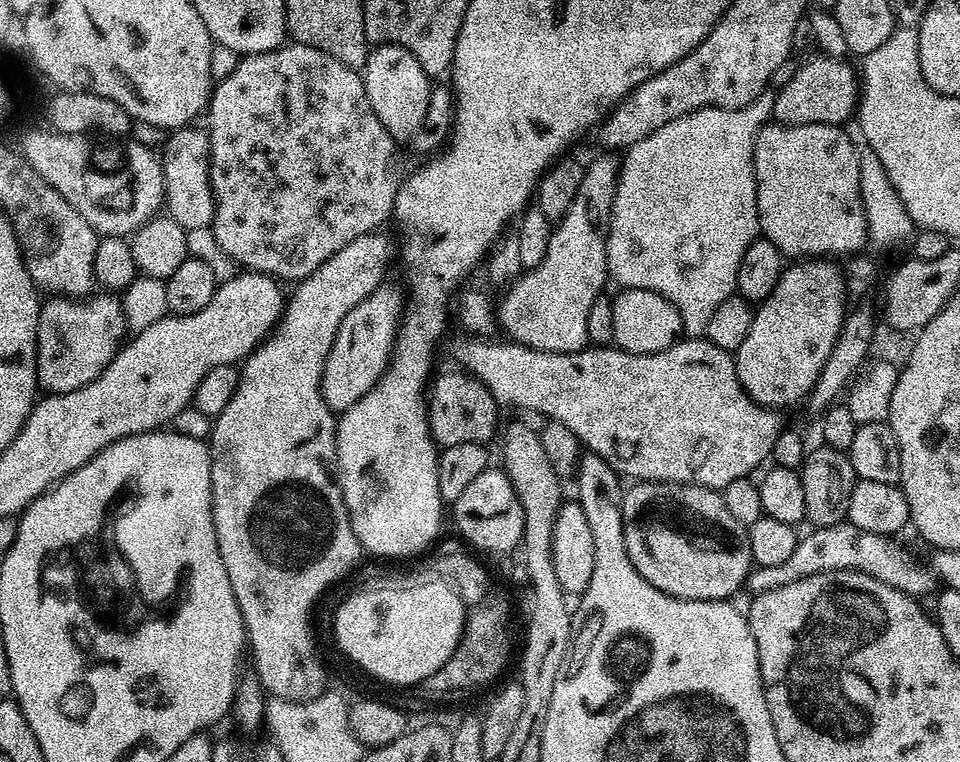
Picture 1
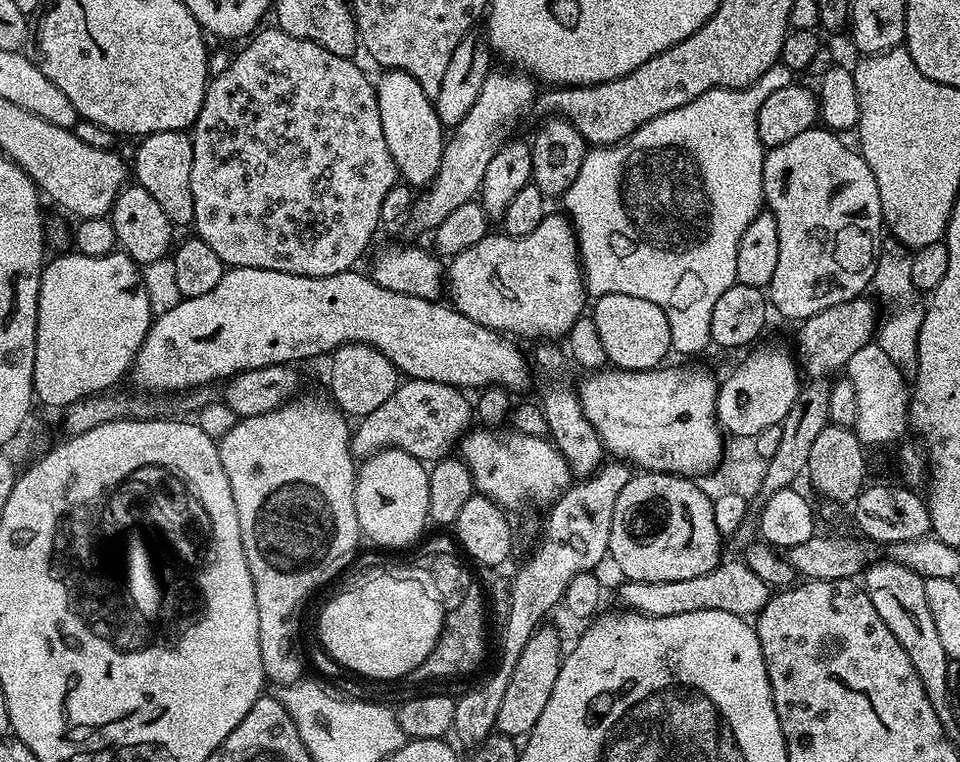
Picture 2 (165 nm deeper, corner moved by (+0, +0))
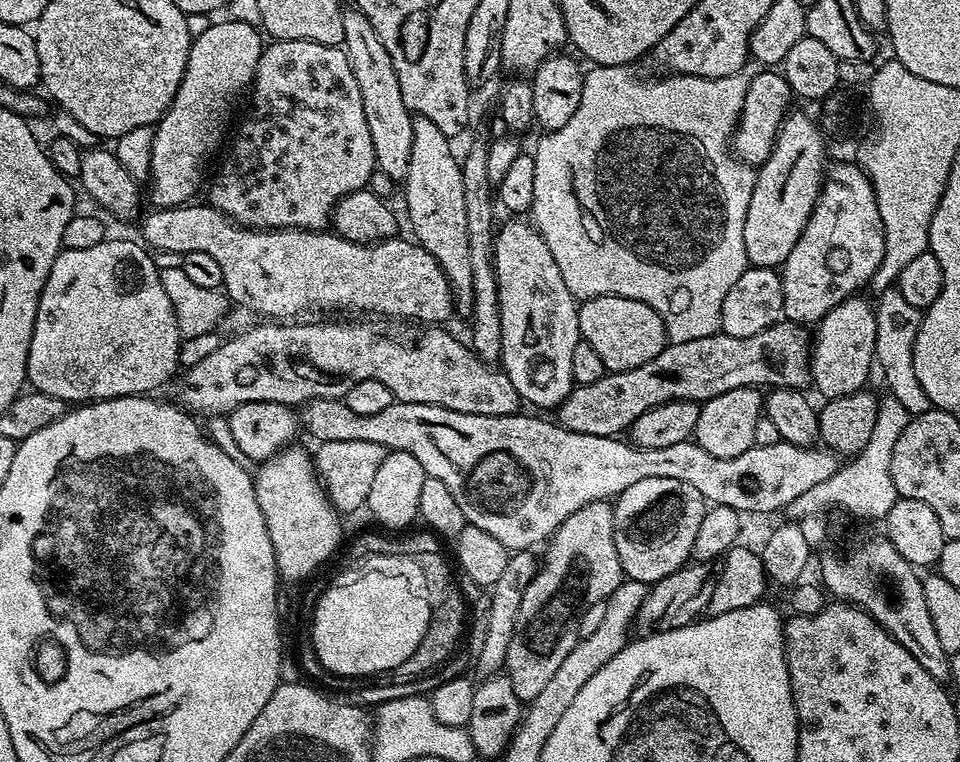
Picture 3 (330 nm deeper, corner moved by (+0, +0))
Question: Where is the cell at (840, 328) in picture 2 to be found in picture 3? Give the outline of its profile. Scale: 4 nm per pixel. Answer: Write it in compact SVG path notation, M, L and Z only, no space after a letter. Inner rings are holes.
M786 319L771 324L766 330L758 330L758 334L750 334L750 338L734 338L717 334L710 338L694 338L694 342L677 344L668 342L658 354L658 358L650 358L650 362L642 362L642 366L634 366L634 370L608 372L602 378L598 378L598 382L575 385L572 392L555 409L554 416L556 415L555 419L563 428L574 430L578 434L619 437L631 429L632 423L643 412L662 406L671 400L703 402L718 394L726 394L726 390L754 388L765 386L764 384L772 388L804 390L809 387L812 378L810 361L813 345L807 327Z

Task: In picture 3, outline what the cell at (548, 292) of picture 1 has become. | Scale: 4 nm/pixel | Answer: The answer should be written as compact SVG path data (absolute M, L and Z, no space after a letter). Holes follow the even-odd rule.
M189 202L180 205L179 208L156 208L148 217L145 215L139 221L140 236L139 239L153 253L159 252L177 252L183 254L186 252L201 252L202 254L210 254L210 258L215 258L218 267L222 269L222 285L223 291L226 293L229 301L233 305L241 304L244 308L249 308L252 312L257 312L260 318L296 318L299 312L308 312L311 308L353 308L356 312L377 312L377 317L392 318L388 316L409 316L412 320L421 320L419 323L424 326L440 326L445 323L444 319L448 315L453 315L454 301L452 299L452 288L448 284L446 274L442 270L442 266L438 266L438 262L434 259L424 247L416 243L415 239L400 240L401 238L389 238L387 240L377 240L374 244L355 244L352 240L347 240L336 235L332 230L321 230L319 232L311 232L305 228L246 228L242 224L237 224L229 220L226 214L222 214L211 204L207 202Z

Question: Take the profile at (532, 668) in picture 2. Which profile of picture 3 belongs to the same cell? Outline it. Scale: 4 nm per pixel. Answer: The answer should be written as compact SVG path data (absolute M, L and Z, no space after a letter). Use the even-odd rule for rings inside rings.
M607 500L590 502L570 514L546 541L544 560L542 556L535 578L524 588L508 651L506 675L522 702L531 702L542 694L566 654L581 639L580 615L590 605L607 600L625 579L614 546L612 510Z

